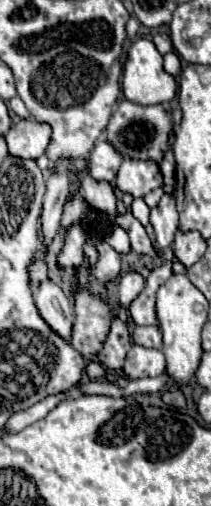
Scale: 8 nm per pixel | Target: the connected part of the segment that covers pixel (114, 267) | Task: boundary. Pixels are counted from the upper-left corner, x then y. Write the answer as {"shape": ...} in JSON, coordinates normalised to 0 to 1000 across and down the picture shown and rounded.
{"shape":[[[502,476],[464,480],[464,500],[474,500],[474,508],[436,532],[436,547],[483,551],[483,555],[550,551],[569,540],[569,524],[578,524],[569,504]]]}

